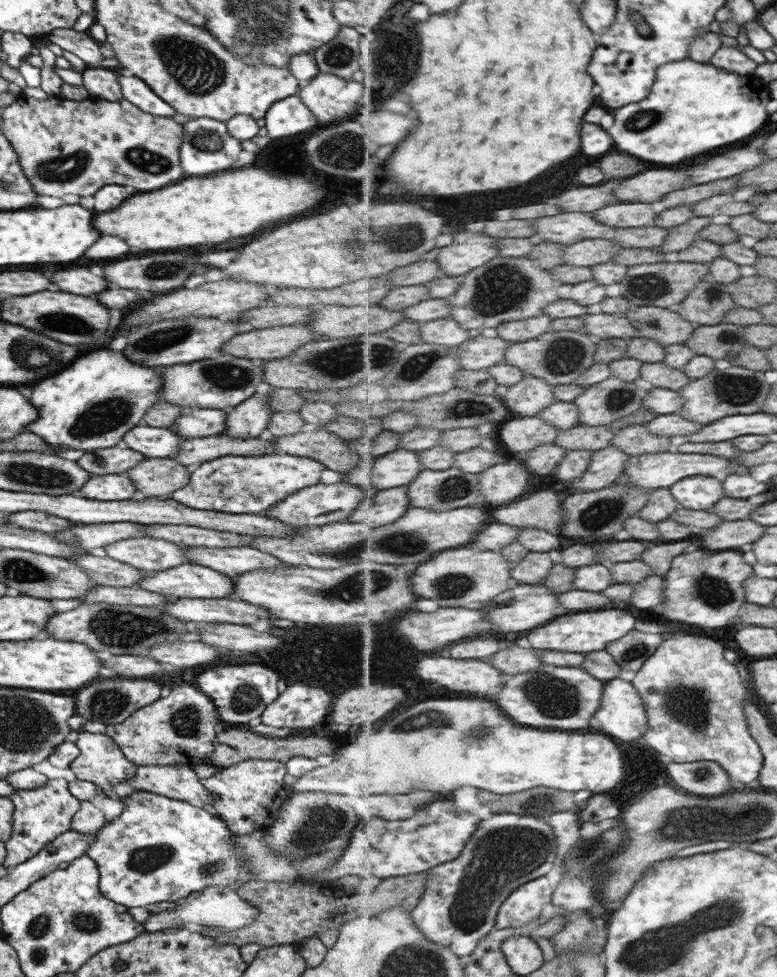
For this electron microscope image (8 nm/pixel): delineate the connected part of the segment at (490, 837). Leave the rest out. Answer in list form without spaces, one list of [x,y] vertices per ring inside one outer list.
[[[497,814],[493,818],[482,819],[459,858],[428,870],[426,894],[423,894],[421,903],[411,912],[412,919],[427,940],[448,946],[457,956],[466,960],[478,947],[483,936],[495,928],[505,900],[510,899],[519,887],[545,876],[557,857],[557,836],[548,819],[521,814]]]

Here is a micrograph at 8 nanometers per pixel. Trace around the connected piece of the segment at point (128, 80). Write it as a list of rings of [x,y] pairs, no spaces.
[[[115,75],[119,83],[122,98],[153,116],[171,117],[175,112],[166,102],[163,102],[143,81],[135,76]]]

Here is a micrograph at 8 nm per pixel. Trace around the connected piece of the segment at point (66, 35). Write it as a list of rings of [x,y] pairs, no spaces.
[[[58,29],[51,31],[47,35],[47,39],[60,46],[62,50],[67,50],[78,56],[87,66],[99,66],[99,62],[103,60],[97,41],[86,32]]]

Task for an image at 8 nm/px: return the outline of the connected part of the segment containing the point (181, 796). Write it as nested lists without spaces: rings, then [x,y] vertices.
[[[188,765],[137,767],[135,776],[125,784],[134,790],[187,802],[215,815],[211,808],[213,796],[209,791],[205,791],[199,778]]]

